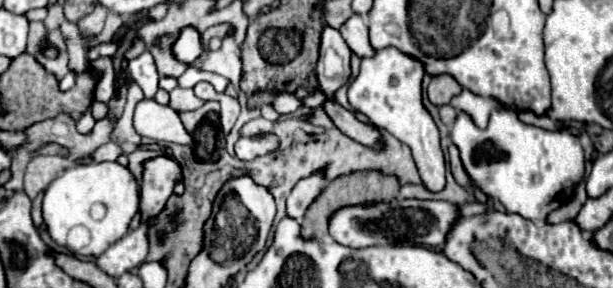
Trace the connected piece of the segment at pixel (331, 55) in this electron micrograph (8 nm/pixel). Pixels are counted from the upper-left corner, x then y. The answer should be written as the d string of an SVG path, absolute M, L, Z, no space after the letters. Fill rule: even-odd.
M323 23L321 45L319 45L319 61L317 61L317 79L319 87L333 95L341 85L345 85L351 77L349 69L351 49L343 41L341 33L327 23Z

